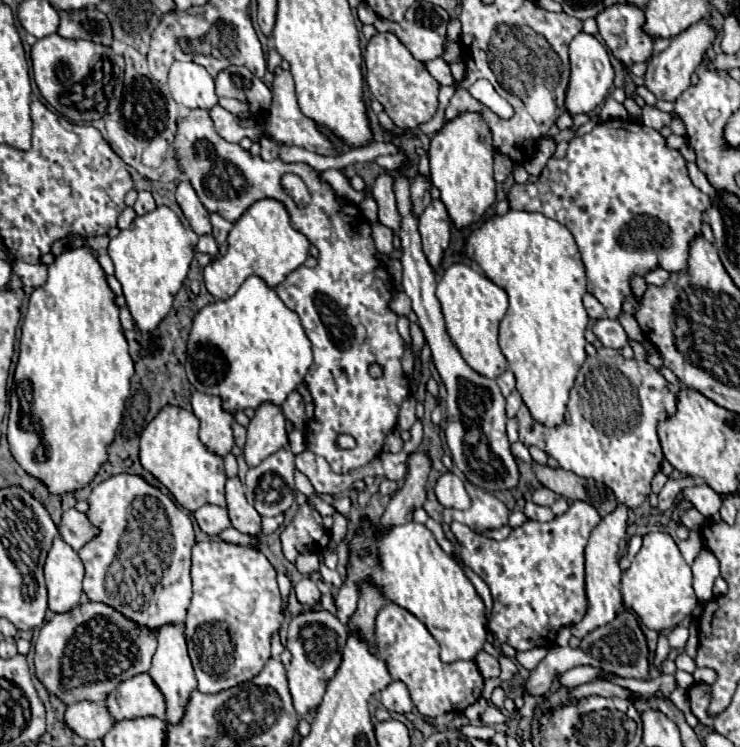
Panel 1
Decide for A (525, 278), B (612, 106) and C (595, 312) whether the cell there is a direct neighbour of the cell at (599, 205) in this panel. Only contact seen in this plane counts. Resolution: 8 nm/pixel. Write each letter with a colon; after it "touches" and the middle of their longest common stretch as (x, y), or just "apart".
A: touches (568, 231)
B: touches (615, 118)
C: touches (598, 301)

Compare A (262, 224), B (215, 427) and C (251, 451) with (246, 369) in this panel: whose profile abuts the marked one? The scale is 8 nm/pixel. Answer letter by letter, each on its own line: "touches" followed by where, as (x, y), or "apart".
A: touches (242, 283)
B: touches (218, 397)
C: touches (268, 401)

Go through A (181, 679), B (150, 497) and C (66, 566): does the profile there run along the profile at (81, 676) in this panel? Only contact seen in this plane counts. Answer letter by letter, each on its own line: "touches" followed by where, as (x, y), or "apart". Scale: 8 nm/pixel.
A: touches (154, 650)
B: touches (123, 614)
C: touches (67, 611)

